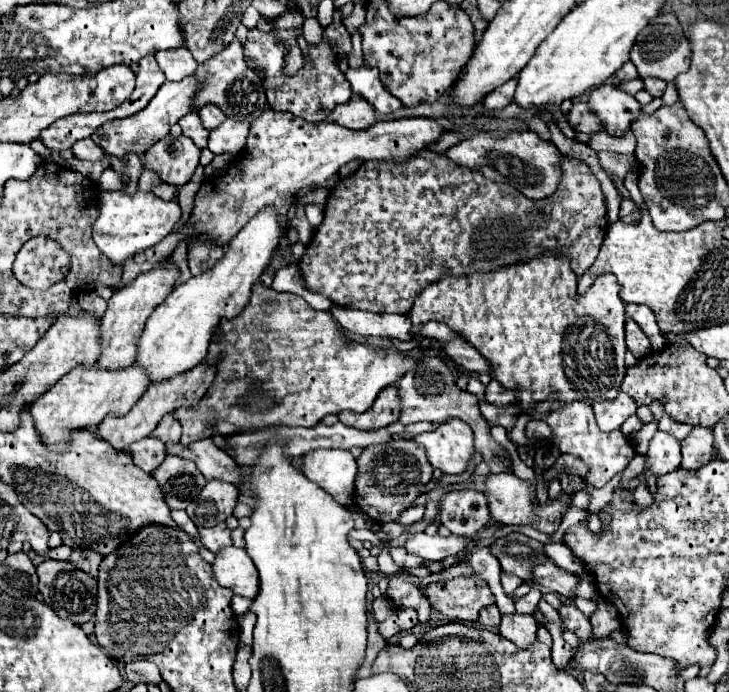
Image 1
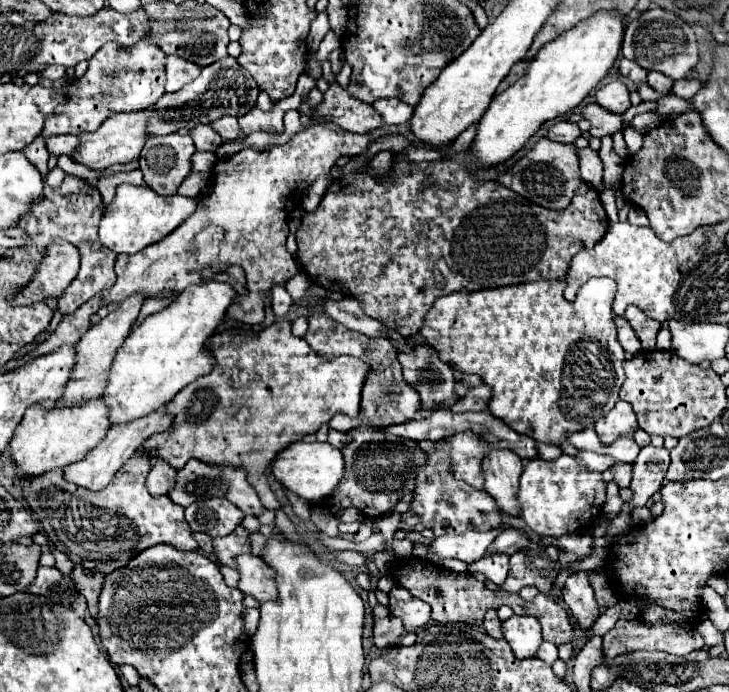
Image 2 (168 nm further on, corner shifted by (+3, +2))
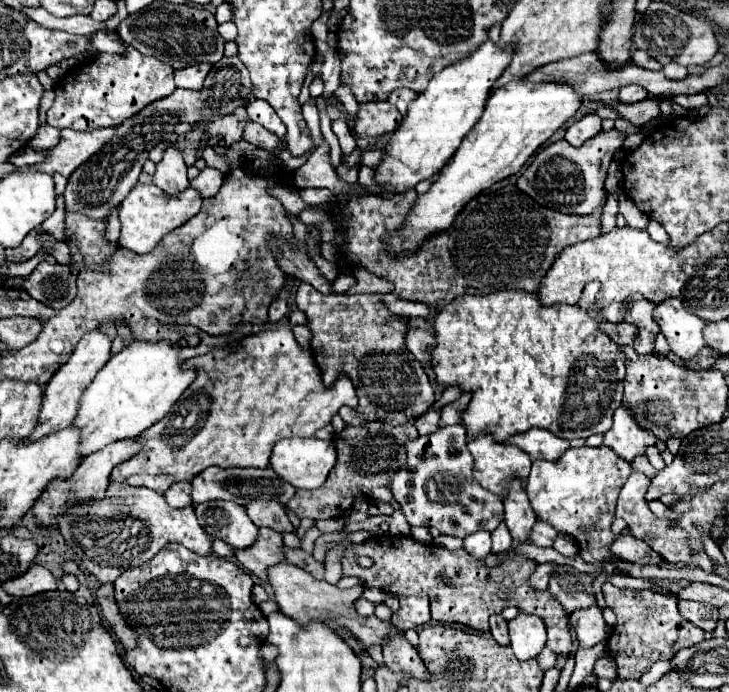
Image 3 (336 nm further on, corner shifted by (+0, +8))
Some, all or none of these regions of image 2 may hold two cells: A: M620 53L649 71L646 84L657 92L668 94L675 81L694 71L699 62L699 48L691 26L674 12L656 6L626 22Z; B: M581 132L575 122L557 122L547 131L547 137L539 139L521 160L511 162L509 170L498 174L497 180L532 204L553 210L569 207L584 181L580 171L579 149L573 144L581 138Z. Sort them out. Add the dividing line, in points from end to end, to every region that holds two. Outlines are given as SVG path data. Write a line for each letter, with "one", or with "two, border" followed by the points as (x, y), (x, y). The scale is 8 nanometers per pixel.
A: two, border (649, 71), (658, 71), (675, 80)
B: two, border (547, 137), (554, 141), (572, 144)

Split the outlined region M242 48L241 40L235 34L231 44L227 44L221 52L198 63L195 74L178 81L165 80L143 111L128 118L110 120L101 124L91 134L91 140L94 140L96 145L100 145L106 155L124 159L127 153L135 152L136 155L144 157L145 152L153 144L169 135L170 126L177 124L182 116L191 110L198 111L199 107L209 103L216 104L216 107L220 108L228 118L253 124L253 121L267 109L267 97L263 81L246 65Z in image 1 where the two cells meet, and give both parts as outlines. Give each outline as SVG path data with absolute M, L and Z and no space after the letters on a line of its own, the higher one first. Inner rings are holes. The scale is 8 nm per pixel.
M235 34L231 44L227 44L221 52L198 63L195 75L200 81L200 86L193 99L193 111L198 111L199 107L209 103L216 104L216 107L220 108L220 111L224 112L228 118L248 122L250 125L261 116L261 113L265 112L268 105L263 81L246 65L242 48L241 40Z
M195 74L186 76L186 78L178 81L165 80L143 111L137 112L137 114L128 118L110 120L105 124L101 124L91 134L91 140L94 140L96 145L100 145L106 155L124 159L127 153L135 152L136 155L144 157L145 152L153 144L156 144L164 136L169 135L170 126L177 124L182 116L191 112L193 99L199 86L200 81Z

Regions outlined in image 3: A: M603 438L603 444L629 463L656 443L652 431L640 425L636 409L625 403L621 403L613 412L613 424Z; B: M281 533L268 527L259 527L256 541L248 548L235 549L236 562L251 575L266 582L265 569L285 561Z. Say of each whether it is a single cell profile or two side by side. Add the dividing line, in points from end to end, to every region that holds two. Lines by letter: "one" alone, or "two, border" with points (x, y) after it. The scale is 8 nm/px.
A: one
B: one

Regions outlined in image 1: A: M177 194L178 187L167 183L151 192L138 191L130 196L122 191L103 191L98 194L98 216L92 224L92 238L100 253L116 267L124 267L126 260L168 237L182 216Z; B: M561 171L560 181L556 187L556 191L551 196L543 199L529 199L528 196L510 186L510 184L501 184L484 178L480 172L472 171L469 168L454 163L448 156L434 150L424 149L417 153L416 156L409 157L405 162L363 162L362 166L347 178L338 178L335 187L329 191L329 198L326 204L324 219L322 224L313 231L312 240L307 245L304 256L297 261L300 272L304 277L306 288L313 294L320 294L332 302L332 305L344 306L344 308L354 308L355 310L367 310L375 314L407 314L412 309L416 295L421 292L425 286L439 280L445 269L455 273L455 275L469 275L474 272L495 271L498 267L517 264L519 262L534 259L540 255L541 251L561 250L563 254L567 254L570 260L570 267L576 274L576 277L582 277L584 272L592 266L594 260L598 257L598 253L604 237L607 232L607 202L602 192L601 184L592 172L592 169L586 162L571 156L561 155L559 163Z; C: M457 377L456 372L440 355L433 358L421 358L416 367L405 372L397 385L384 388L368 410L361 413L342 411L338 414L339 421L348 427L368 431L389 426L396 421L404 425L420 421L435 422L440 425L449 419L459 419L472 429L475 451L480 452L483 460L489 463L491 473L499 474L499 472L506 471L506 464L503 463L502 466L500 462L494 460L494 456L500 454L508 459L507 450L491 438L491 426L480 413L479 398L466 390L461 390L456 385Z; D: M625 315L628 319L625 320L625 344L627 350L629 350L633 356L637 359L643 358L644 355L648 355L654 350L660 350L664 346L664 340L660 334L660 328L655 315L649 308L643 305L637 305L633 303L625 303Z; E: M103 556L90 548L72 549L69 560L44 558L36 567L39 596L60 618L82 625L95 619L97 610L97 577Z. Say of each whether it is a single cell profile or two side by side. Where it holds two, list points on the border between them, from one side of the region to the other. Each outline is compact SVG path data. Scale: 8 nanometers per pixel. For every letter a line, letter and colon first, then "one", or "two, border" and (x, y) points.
A: two, border (151, 192), (167, 201), (172, 198), (175, 199)
B: one
C: two, border (397, 385), (399, 401), (398, 420)
D: two, border (628, 318), (631, 318), (639, 326), (648, 337), (652, 347)
E: two, border (68, 560), (80, 570), (96, 578)

